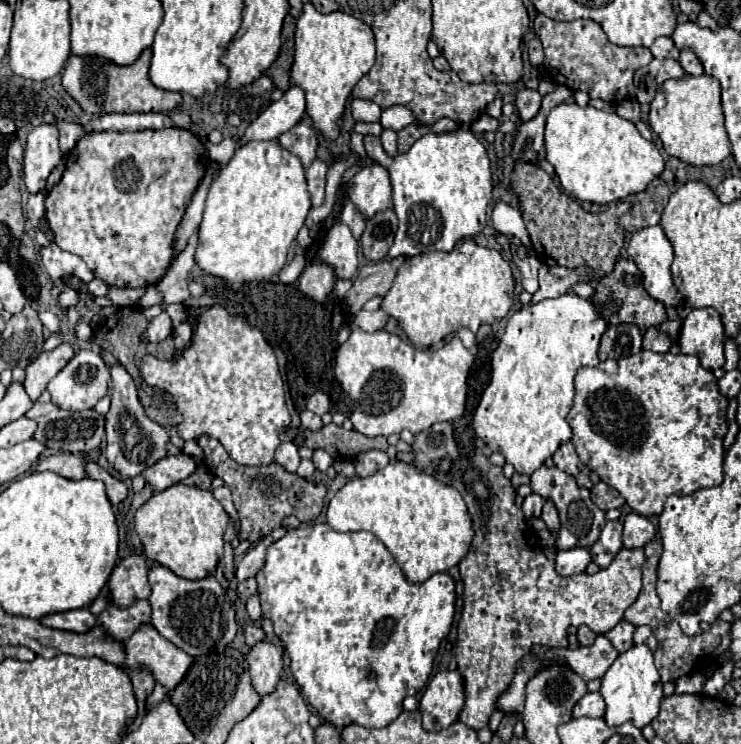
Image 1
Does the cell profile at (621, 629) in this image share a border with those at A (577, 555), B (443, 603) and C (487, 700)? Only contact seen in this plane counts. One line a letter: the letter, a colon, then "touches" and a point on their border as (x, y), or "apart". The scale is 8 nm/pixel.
A: apart
B: apart
C: touches (614, 625)

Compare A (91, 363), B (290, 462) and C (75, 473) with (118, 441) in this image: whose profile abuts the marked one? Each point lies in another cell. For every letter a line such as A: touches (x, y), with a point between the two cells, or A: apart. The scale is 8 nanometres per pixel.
A: touches (110, 378)
B: apart
C: apart

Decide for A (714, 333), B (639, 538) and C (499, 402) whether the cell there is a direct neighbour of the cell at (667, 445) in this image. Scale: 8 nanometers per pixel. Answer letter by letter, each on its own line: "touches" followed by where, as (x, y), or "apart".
A: touches (699, 360)
B: touches (643, 515)
C: touches (574, 397)

